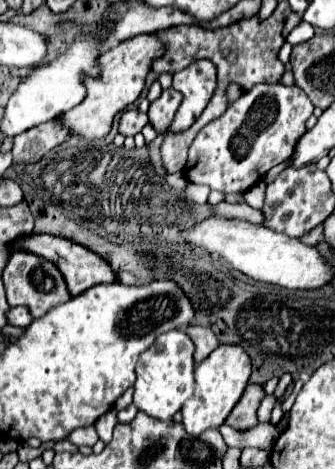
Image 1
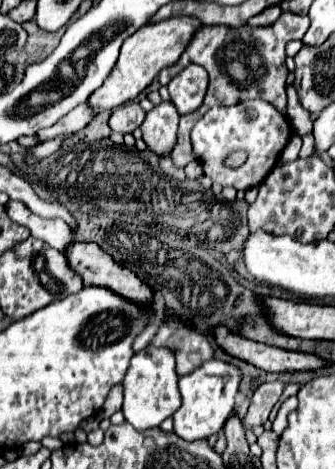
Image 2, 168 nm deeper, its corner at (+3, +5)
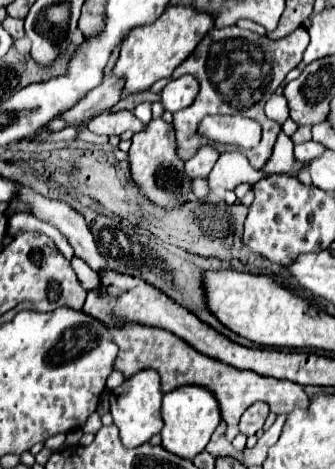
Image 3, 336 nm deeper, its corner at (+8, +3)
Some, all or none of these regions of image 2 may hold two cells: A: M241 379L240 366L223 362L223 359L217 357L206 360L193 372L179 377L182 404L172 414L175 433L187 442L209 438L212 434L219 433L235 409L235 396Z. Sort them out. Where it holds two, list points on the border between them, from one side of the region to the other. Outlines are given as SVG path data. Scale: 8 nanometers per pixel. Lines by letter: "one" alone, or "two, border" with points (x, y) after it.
A: one

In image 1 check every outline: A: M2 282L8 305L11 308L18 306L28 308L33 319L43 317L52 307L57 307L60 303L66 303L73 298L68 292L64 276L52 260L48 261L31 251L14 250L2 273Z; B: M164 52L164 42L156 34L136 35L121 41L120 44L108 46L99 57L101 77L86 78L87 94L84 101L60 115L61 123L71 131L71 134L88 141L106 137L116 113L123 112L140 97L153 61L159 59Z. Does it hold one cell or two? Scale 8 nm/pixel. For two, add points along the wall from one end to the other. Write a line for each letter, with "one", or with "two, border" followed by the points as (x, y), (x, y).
A: one
B: one

